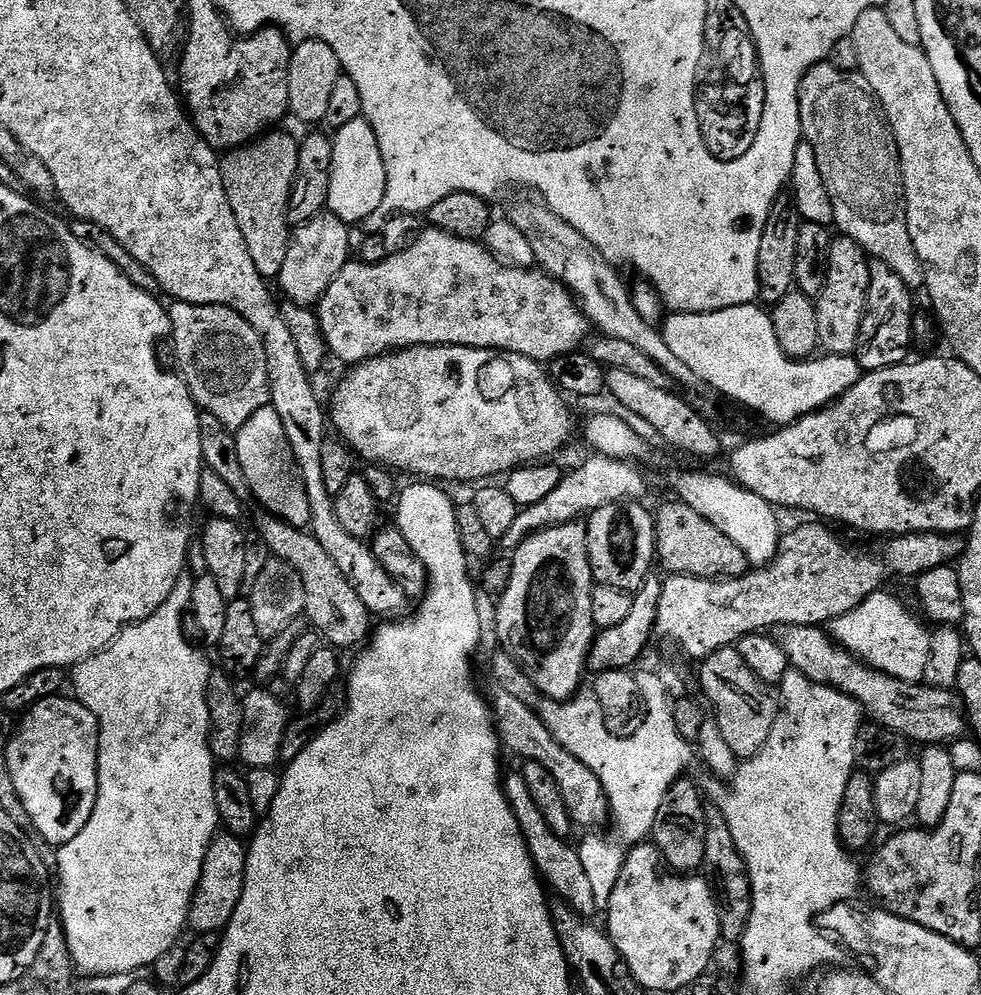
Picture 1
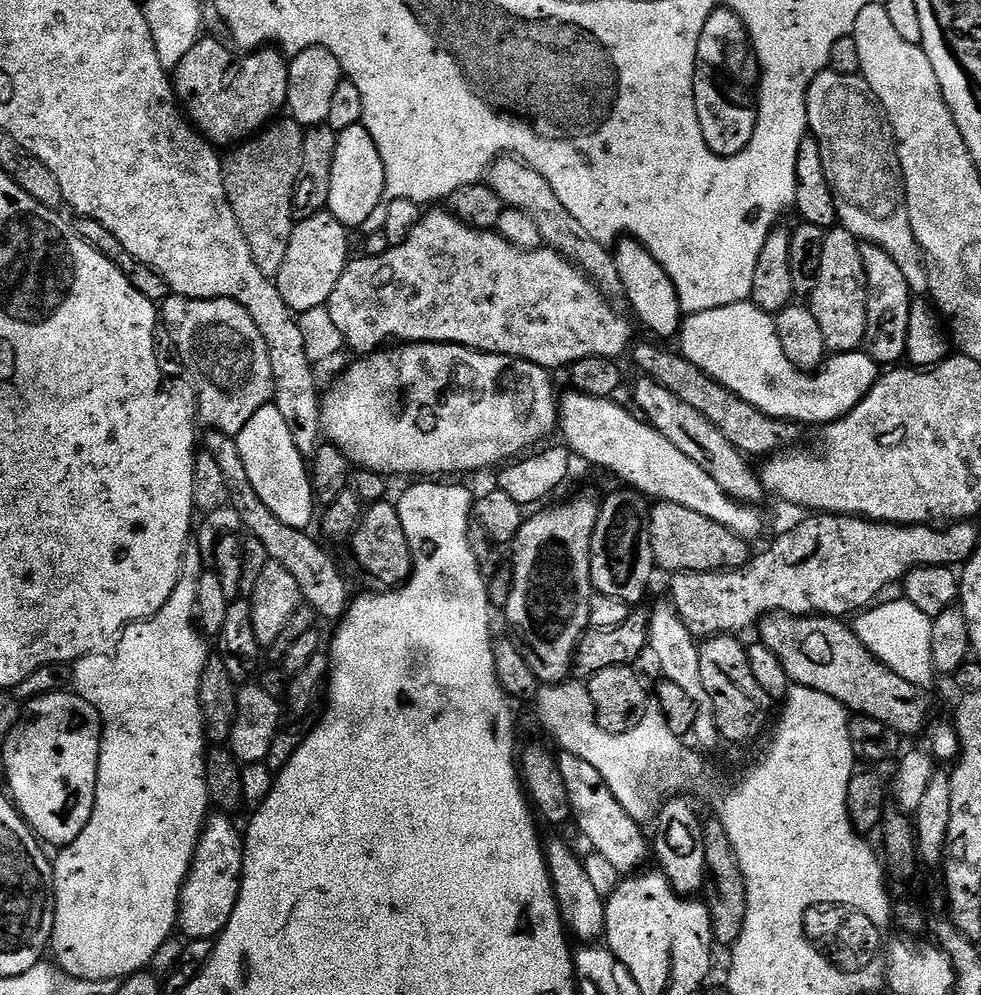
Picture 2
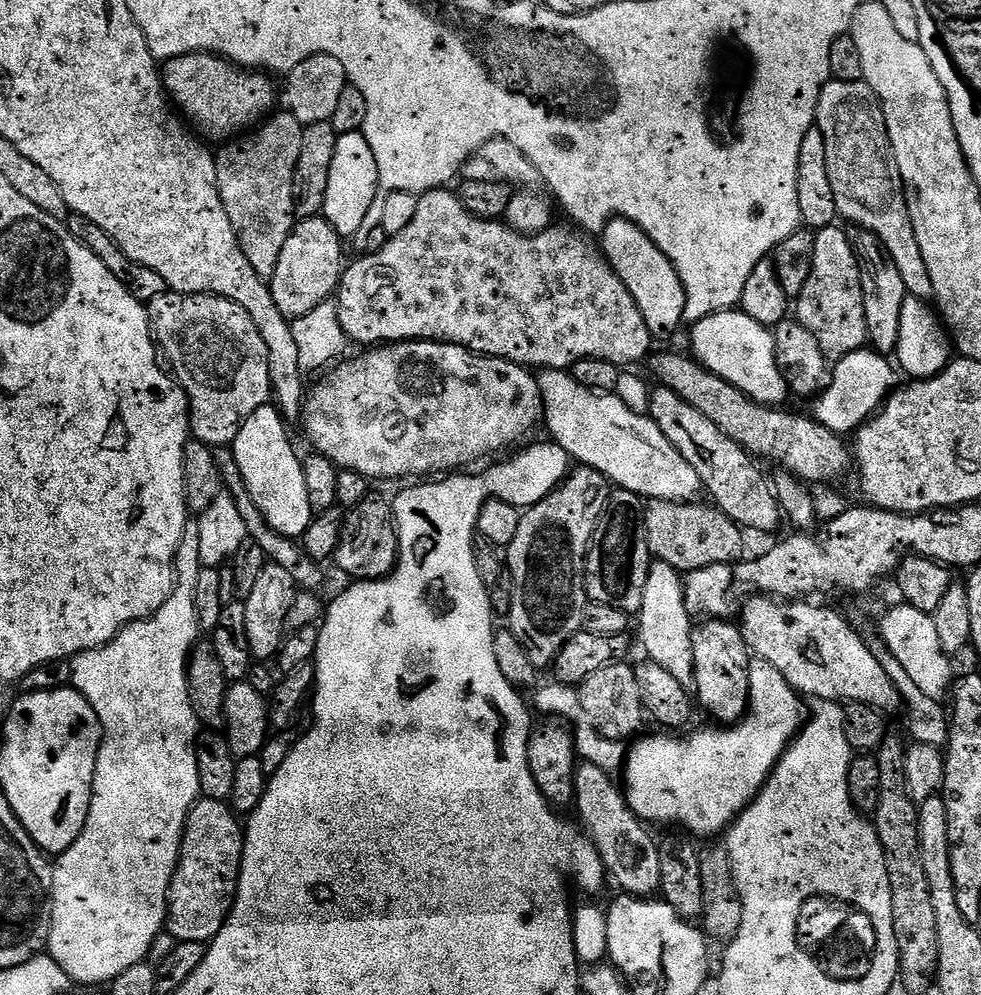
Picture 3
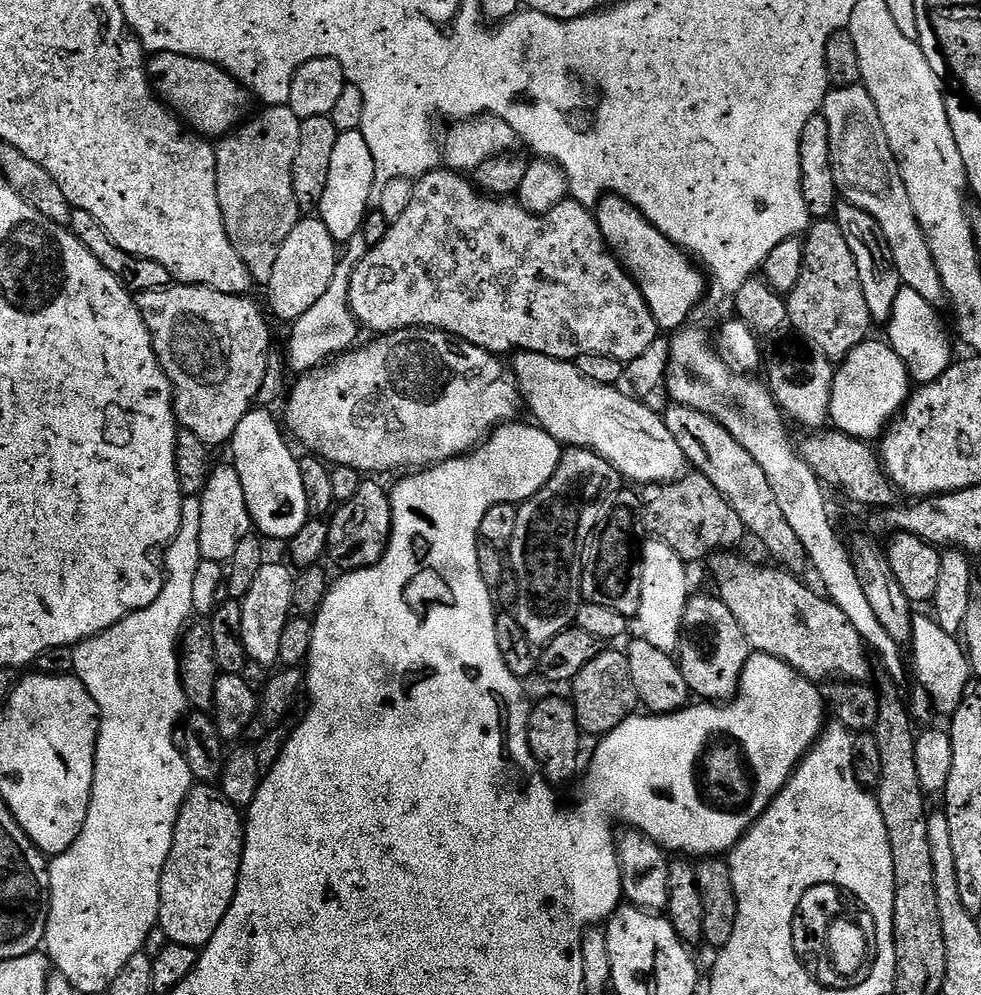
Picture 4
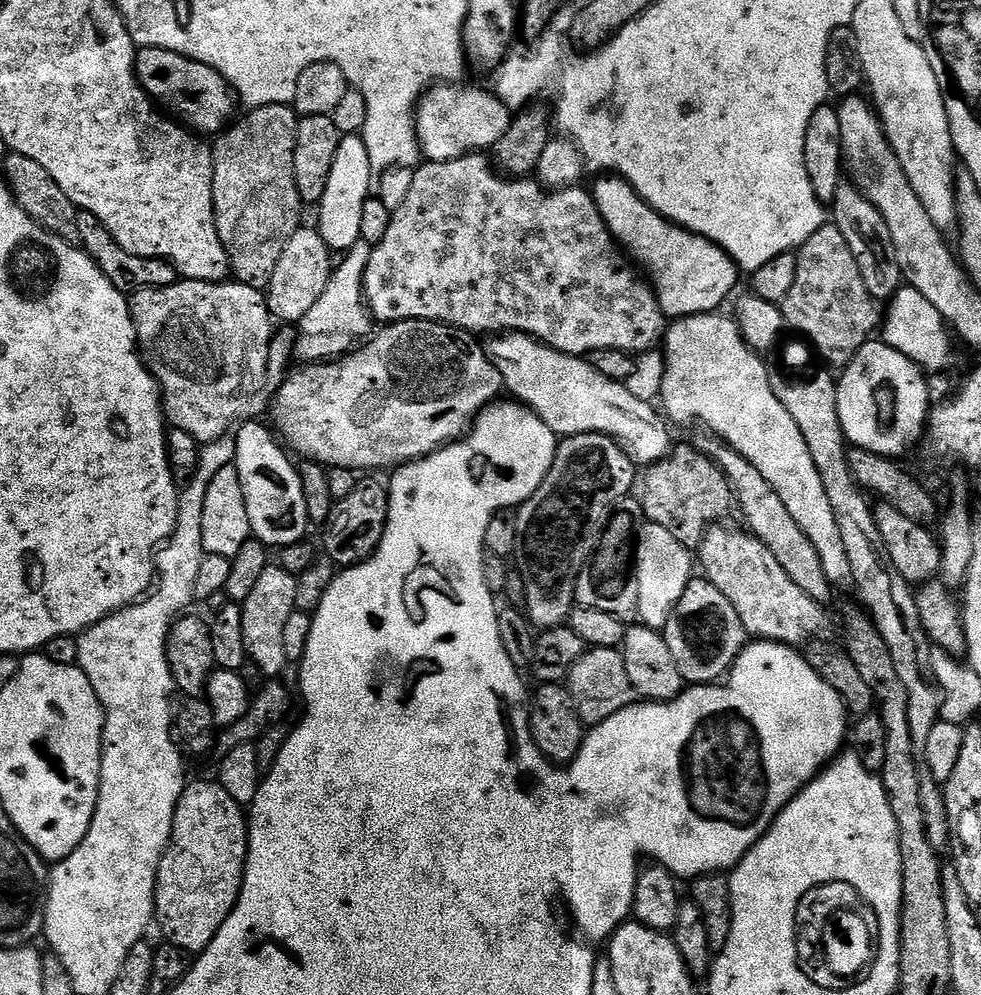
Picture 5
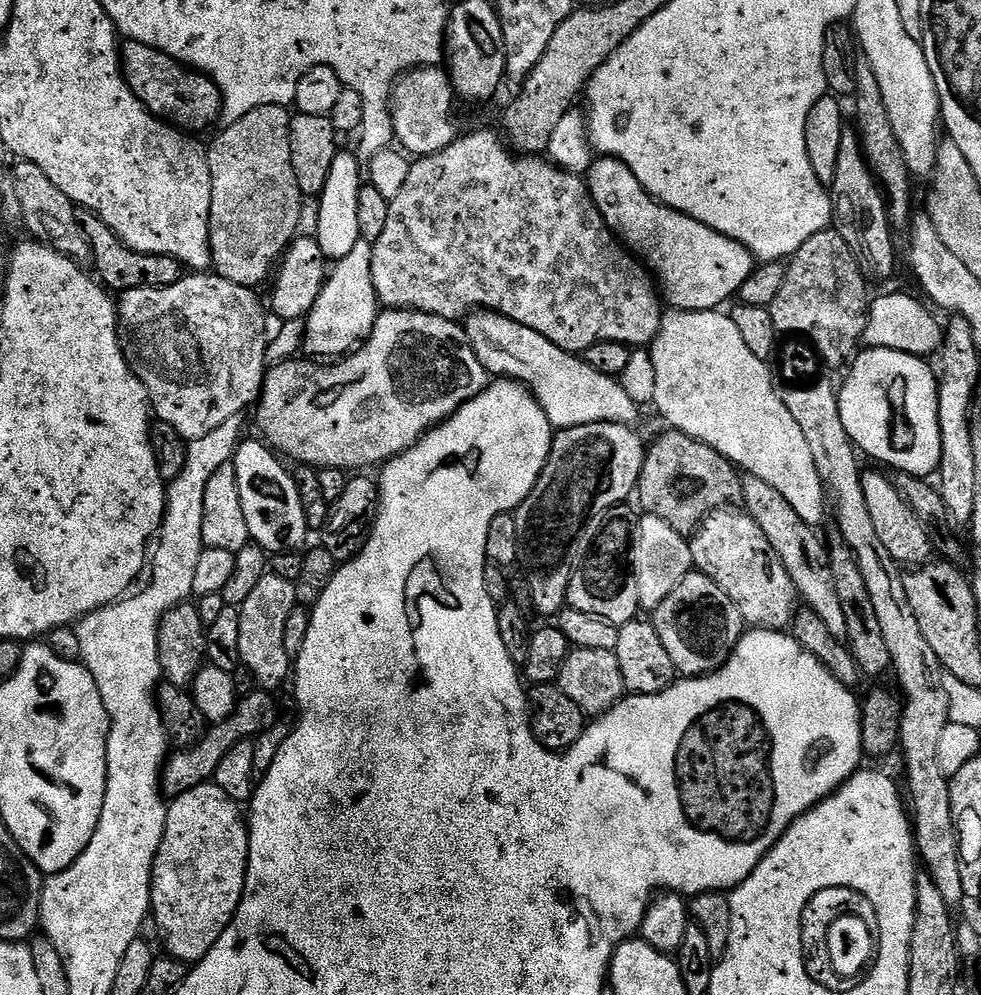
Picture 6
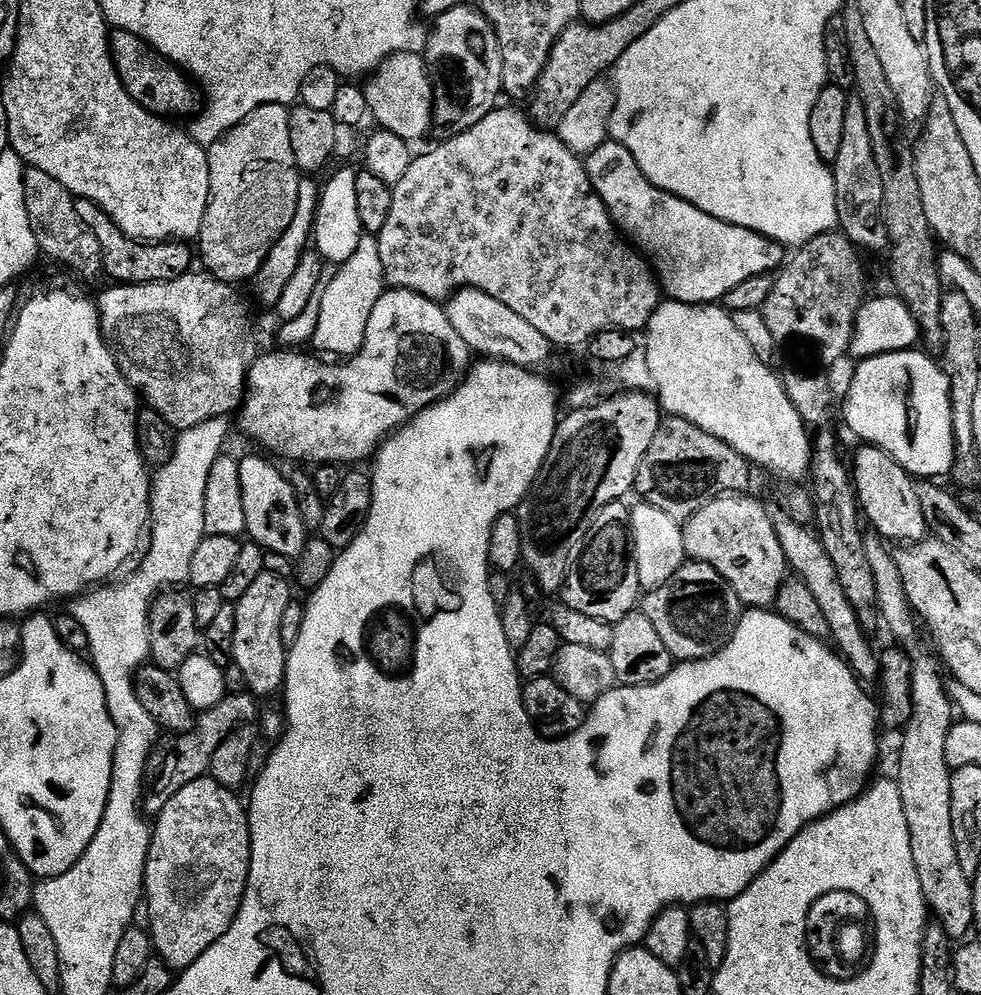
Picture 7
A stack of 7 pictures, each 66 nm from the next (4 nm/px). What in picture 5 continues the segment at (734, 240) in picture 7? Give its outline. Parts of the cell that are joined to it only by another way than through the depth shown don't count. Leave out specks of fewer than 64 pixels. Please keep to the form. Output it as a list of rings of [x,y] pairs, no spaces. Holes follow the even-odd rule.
[[[604,174],[597,180],[600,181],[594,186],[591,185],[590,191],[598,206],[598,214],[602,214],[602,222],[610,230],[617,245],[646,273],[665,317],[683,318],[715,313],[719,309],[716,307],[731,294],[732,287],[736,284],[736,276],[738,277],[736,263],[714,242],[695,236],[689,228],[683,228],[680,224],[667,220],[660,213],[655,212],[633,190],[630,182],[626,182],[620,176]]]

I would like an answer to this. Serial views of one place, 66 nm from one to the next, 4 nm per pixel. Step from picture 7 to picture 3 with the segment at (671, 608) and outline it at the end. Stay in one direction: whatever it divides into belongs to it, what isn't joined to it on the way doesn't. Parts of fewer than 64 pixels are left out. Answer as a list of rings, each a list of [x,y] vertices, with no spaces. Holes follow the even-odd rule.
[[[708,618],[697,623],[692,630],[692,649],[694,650],[694,675],[696,675],[695,693],[714,715],[717,721],[732,724],[744,719],[750,708],[750,649],[744,640],[744,633],[731,619]]]

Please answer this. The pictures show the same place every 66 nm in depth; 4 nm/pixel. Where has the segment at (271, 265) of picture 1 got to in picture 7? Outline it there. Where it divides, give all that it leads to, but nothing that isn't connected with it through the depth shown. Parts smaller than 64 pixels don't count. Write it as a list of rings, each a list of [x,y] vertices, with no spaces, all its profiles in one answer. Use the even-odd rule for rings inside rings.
[[[271,104],[262,106],[254,110],[238,126],[234,126],[230,131],[224,133],[224,137],[218,142],[214,142],[212,147],[207,149],[208,165],[210,166],[210,198],[206,206],[206,218],[202,222],[202,230],[198,237],[200,252],[198,248],[198,260],[204,263],[203,271],[207,275],[213,276],[215,280],[221,280],[223,284],[240,286],[240,283],[251,281],[253,276],[258,274],[258,270],[266,262],[267,255],[270,254],[279,239],[286,234],[290,227],[290,222],[294,219],[294,212],[298,207],[298,188],[302,179],[300,168],[294,162],[294,146],[290,146],[290,118],[288,117],[289,109],[282,104]]]

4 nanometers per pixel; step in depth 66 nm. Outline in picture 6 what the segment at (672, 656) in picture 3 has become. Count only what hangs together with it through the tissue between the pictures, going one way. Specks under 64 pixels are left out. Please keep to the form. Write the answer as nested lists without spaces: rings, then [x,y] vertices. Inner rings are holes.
[[[647,514],[641,517],[640,524],[638,520],[634,528],[634,539],[630,549],[630,567],[636,582],[636,593],[640,599],[641,609],[654,610],[664,601],[666,594],[670,594],[670,590],[674,590],[674,586],[678,586],[678,582],[682,582],[682,578],[686,578],[686,574],[693,571],[692,546],[686,537],[678,534],[678,530],[674,530],[674,526],[666,526],[662,518],[654,518]]]

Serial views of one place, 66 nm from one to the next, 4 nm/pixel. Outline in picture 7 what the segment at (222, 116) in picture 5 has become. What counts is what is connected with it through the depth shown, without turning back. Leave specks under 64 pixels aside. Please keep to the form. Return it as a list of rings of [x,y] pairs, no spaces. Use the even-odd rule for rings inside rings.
[[[116,30],[111,33],[110,47],[112,61],[120,75],[122,86],[128,92],[128,97],[134,102],[138,102],[138,106],[142,106],[147,112],[161,118],[188,115],[191,117],[197,111],[197,85],[172,61],[166,59],[158,50],[150,47],[145,40],[129,32]]]

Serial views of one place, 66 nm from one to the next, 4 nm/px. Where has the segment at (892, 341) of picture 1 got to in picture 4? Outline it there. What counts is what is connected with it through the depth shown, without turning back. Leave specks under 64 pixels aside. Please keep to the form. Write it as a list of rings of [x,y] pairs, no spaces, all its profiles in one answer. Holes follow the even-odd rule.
[[[847,202],[837,203],[834,219],[846,243],[850,245],[850,254],[854,254],[854,262],[858,266],[858,282],[862,282],[862,294],[866,294],[866,306],[870,309],[873,325],[887,325],[902,285],[892,252],[884,241],[882,226],[878,226],[878,222],[866,214],[866,210]]]

